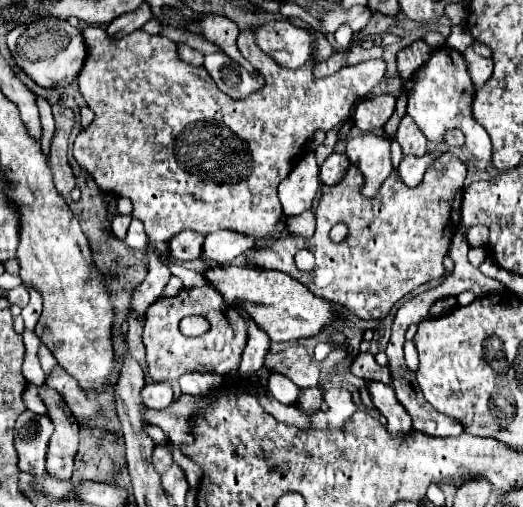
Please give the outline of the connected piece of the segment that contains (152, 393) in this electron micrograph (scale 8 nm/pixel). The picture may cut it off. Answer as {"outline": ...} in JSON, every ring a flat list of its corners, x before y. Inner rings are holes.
{"outline":[[148,382,142,390,142,400,146,406,154,408,154,410,162,410,166,406,170,406,174,398,174,392,168,384,162,384,162,382]]}

